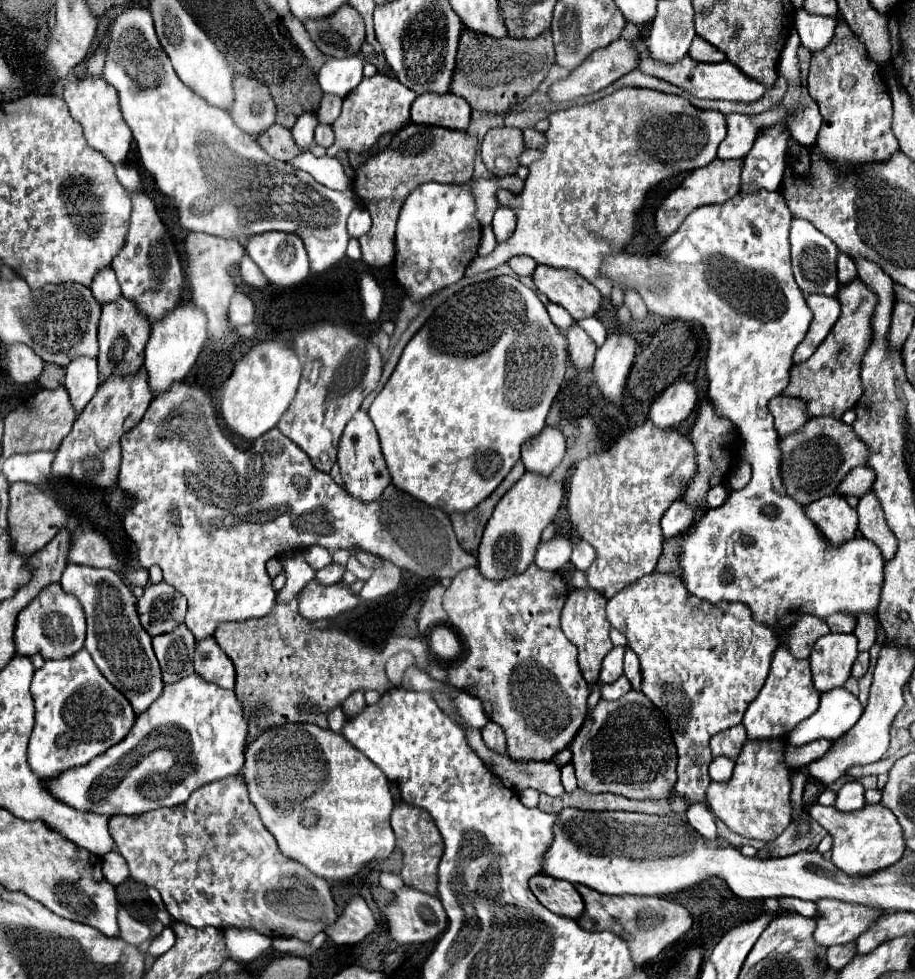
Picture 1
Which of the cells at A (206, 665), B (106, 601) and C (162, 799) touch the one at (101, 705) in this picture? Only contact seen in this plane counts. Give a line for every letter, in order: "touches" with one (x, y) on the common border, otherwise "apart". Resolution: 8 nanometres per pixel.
A: apart
B: touches (110, 682)
C: touches (98, 755)

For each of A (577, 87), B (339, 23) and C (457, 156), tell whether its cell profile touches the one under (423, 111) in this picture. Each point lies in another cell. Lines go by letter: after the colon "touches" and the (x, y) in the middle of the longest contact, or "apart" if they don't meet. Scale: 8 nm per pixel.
A: apart
B: apart
C: touches (437, 126)

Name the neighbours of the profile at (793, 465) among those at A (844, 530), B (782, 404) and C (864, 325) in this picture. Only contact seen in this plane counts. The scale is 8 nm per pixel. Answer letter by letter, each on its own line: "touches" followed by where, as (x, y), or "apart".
A: touches (819, 498)
B: touches (795, 430)
C: touches (826, 415)

